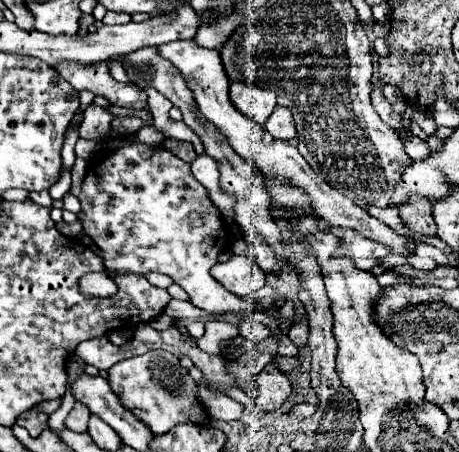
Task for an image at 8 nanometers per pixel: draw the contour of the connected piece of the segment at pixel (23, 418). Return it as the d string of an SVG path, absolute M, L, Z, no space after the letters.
M30 408L30 410L26 410L26 412L22 412L18 416L16 424L24 426L30 432L30 436L40 436L40 432L44 428L48 428L48 414L46 412L38 412L36 408Z

